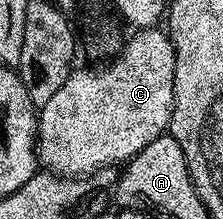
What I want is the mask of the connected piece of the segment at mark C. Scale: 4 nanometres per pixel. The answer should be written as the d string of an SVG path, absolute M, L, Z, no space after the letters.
M153 27L142 29L131 34L133 37L123 42L122 48L115 57L107 62L105 69L100 69L95 73L92 69L73 68L72 74L58 87L51 99L46 99L46 103L38 109L38 161L49 173L55 173L65 179L80 179L85 175L100 172L101 169L119 166L127 163L132 157L146 147L146 143L154 143L154 139L165 136L168 133L168 124L172 114L172 104L174 103L174 47L172 40L168 38L167 32L163 28Z

